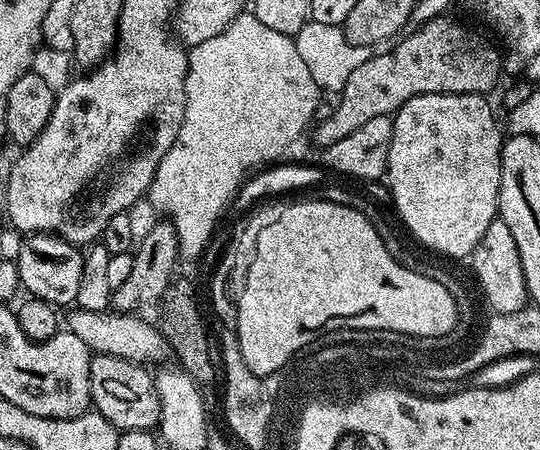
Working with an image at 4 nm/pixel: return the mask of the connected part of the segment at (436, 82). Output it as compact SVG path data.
M449 17L426 19L420 24L418 31L413 31L402 43L394 42L390 51L374 53L369 60L359 65L348 78L344 88L336 100L334 116L327 121L316 124L312 128L313 143L321 149L335 145L335 141L343 141L347 133L355 133L355 129L367 125L367 121L375 117L393 115L411 97L420 95L485 95L497 83L501 75L501 55L481 35L468 31L461 23L456 23Z

